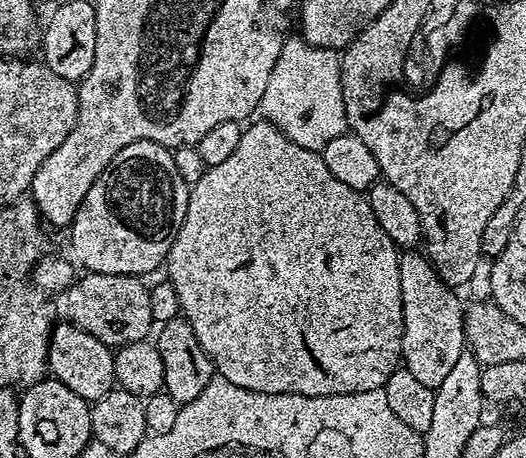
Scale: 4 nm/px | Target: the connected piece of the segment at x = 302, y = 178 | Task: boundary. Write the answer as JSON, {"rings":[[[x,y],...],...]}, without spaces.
{"rings":[[[261,118],[247,123],[242,129],[242,137],[236,146],[236,151],[231,154],[220,166],[207,168],[204,178],[200,182],[192,185],[190,197],[188,198],[188,210],[184,214],[184,222],[172,242],[172,250],[166,256],[164,272],[167,272],[168,282],[176,290],[176,298],[180,298],[182,307],[181,315],[190,323],[192,330],[196,330],[196,338],[200,338],[200,346],[204,346],[204,354],[214,363],[214,371],[219,376],[228,378],[228,382],[233,382],[236,386],[244,386],[244,390],[256,390],[260,394],[308,394],[309,396],[331,396],[332,394],[360,394],[364,390],[385,389],[388,378],[400,366],[402,358],[402,327],[404,326],[404,310],[402,309],[402,295],[400,294],[400,262],[398,261],[400,249],[398,245],[380,230],[380,222],[376,222],[376,214],[372,214],[372,206],[369,199],[363,193],[352,190],[352,186],[344,186],[324,166],[321,155],[312,150],[304,150],[304,146],[296,146],[292,138],[288,138],[276,126],[272,126],[266,120]]]}

